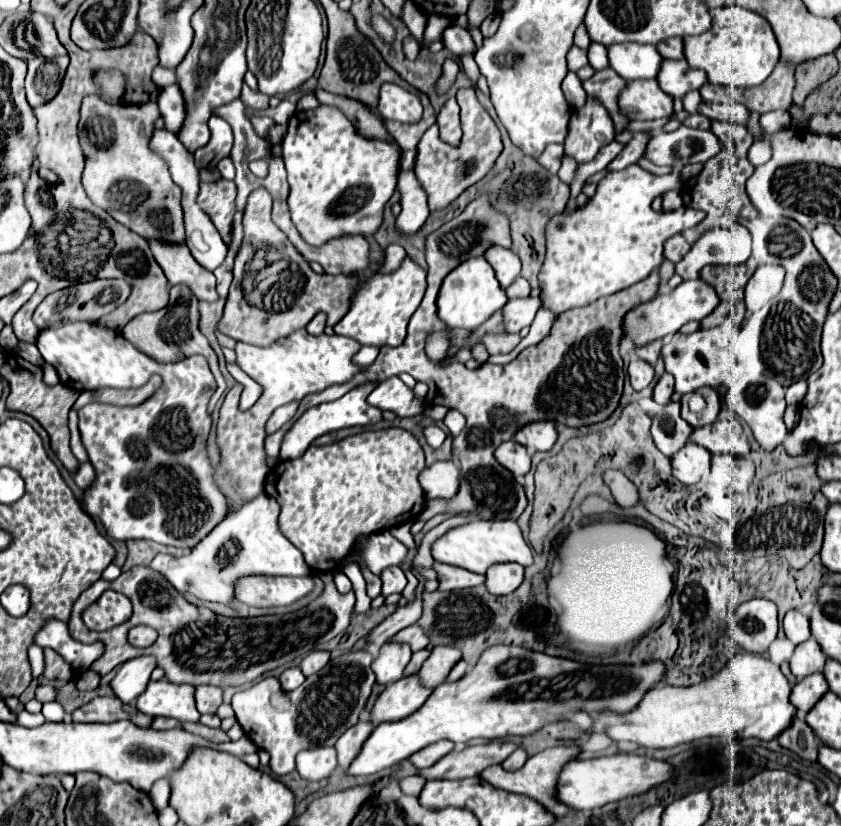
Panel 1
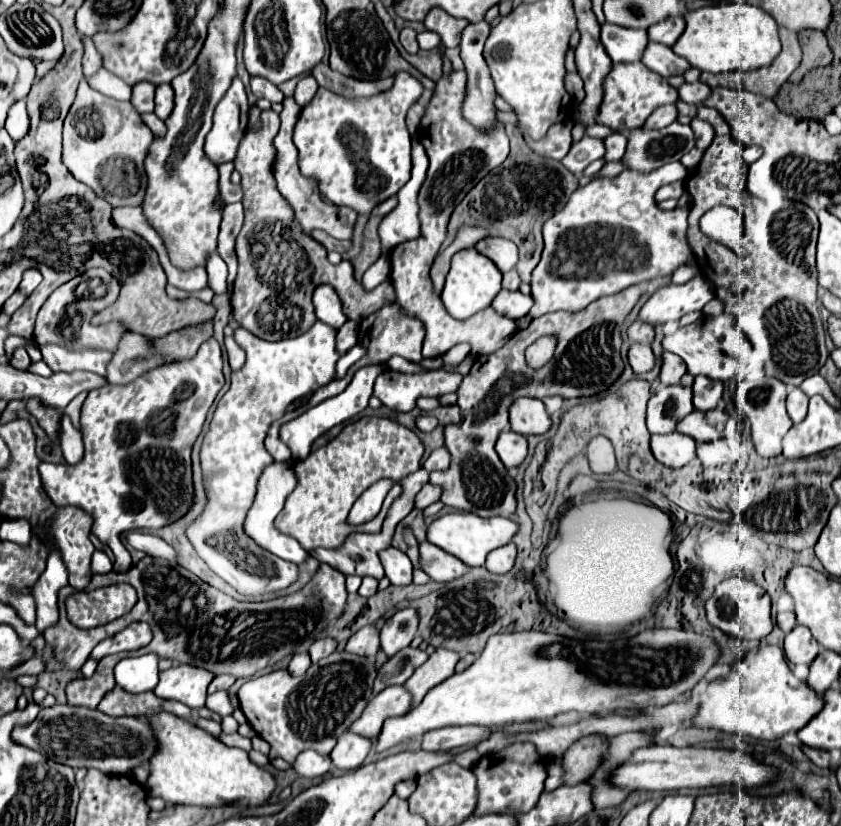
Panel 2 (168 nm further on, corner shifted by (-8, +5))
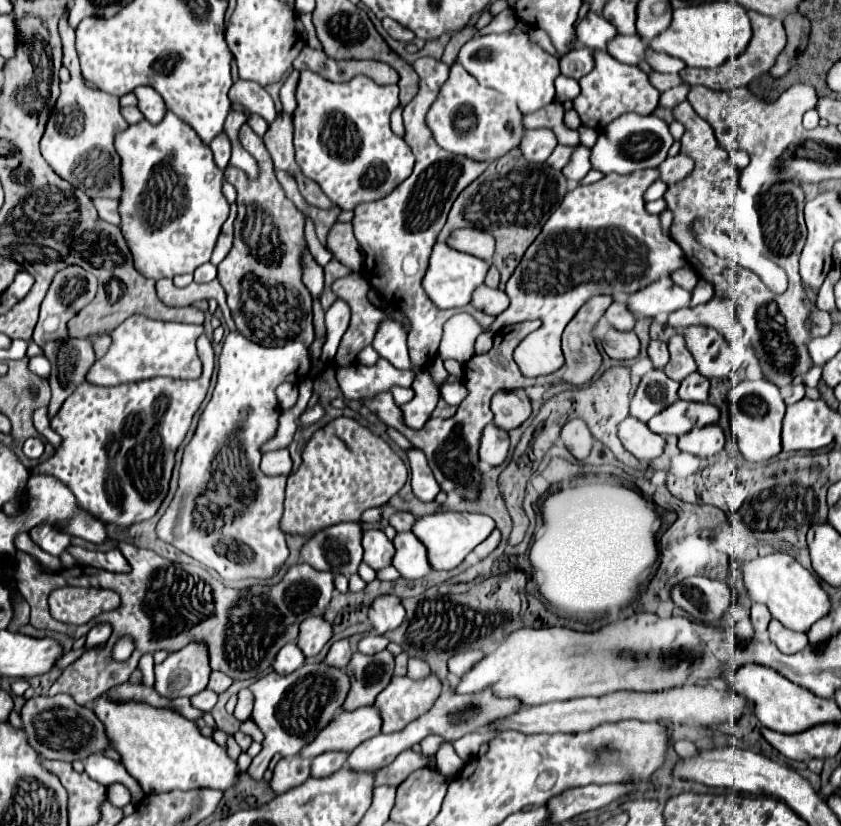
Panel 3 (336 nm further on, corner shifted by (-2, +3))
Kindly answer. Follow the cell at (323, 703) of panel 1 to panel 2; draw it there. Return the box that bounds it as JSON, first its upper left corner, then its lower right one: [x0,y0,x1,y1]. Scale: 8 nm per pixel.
[237,651,375,763]

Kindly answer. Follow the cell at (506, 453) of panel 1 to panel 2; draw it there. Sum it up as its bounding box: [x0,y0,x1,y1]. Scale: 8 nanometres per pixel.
[495,431,527,467]

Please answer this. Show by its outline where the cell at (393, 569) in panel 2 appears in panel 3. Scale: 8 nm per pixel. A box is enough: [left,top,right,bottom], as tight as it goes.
[363,529,395,571]

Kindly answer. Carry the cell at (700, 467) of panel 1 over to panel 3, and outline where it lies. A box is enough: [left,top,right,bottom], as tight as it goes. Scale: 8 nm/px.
[619,417,667,461]

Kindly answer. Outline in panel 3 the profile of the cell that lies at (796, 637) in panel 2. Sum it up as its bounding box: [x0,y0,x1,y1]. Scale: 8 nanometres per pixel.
[769,621,807,653]

